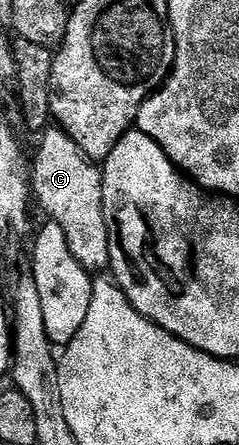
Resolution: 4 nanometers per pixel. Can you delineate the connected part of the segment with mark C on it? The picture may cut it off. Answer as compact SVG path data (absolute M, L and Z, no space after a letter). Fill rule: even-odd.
M52 129L52 131L47 131L43 135L43 140L39 143L39 148L35 151L35 161L33 157L33 166L29 171L29 180L31 185L31 190L33 192L34 202L39 203L39 207L48 216L46 217L50 222L57 224L61 230L65 233L67 238L67 248L73 253L73 257L76 261L83 266L89 273L95 273L98 267L106 268L111 261L111 254L109 253L109 237L107 236L107 226L105 225L105 213L103 212L103 172L92 160L88 159L84 155L83 151L80 150L79 146L69 138L63 131L58 129Z

